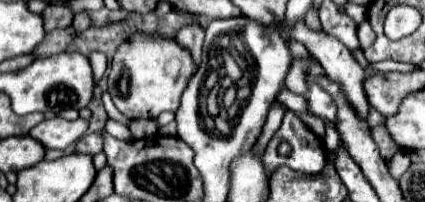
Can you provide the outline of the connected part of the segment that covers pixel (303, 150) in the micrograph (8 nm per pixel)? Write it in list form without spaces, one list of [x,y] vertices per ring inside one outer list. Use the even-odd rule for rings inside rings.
[[[287,111],[279,131],[269,141],[263,159],[265,159],[265,167],[269,175],[279,165],[289,165],[295,171],[315,175],[317,171],[323,171],[325,167],[325,149],[321,139],[313,131],[309,131],[305,123],[301,123],[301,119],[297,119],[291,111]],[[283,141],[289,141],[291,145],[291,153],[287,157],[281,157],[277,153],[277,147]]]

